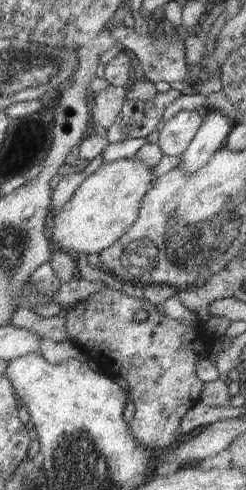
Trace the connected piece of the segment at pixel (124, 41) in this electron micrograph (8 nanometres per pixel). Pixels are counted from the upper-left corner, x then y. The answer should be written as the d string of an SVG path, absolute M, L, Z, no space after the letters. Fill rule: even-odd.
M203 19L196 26L185 32L181 29L178 32L180 39L172 38L170 35L163 35L160 38L150 36L150 34L147 36L139 35L133 28L125 27L122 24L119 26L109 26L108 24L105 28L109 29L109 34L113 36L117 43L135 54L140 66L142 66L144 78L148 78L153 83L159 82L160 80L170 83L187 81L188 65L186 64L186 43L184 41L187 39L187 35L202 36L202 22Z

